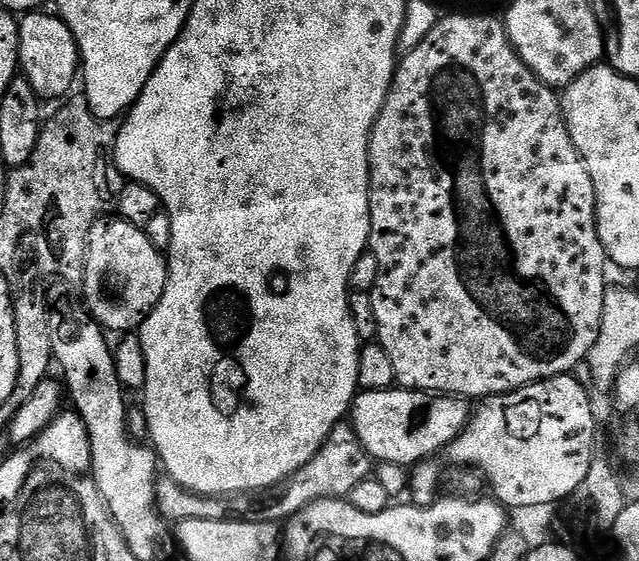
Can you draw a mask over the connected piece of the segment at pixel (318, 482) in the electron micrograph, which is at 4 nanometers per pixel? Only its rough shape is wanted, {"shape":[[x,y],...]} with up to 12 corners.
{"shape":[[337,421],[304,467],[242,505],[285,523],[313,501],[349,498],[372,458]]}

